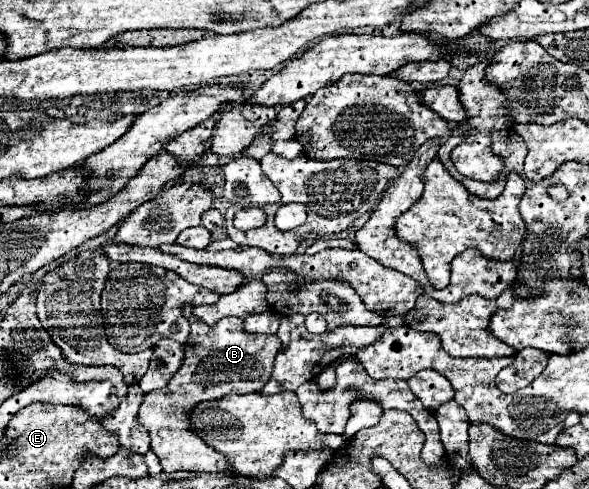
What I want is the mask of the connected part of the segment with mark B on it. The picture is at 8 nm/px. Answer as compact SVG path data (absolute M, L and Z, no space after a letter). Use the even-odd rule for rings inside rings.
M186 305L182 313L192 325L192 333L184 343L184 363L164 389L144 395L136 421L148 429L150 449L158 455L164 473L230 471L230 463L226 461L226 457L222 457L212 447L206 447L206 443L198 435L186 429L186 413L198 401L220 399L230 393L258 393L270 379L272 365L282 343L276 335L248 335L242 319L222 319L222 323L218 323L216 327L206 327L192 317L192 305Z

